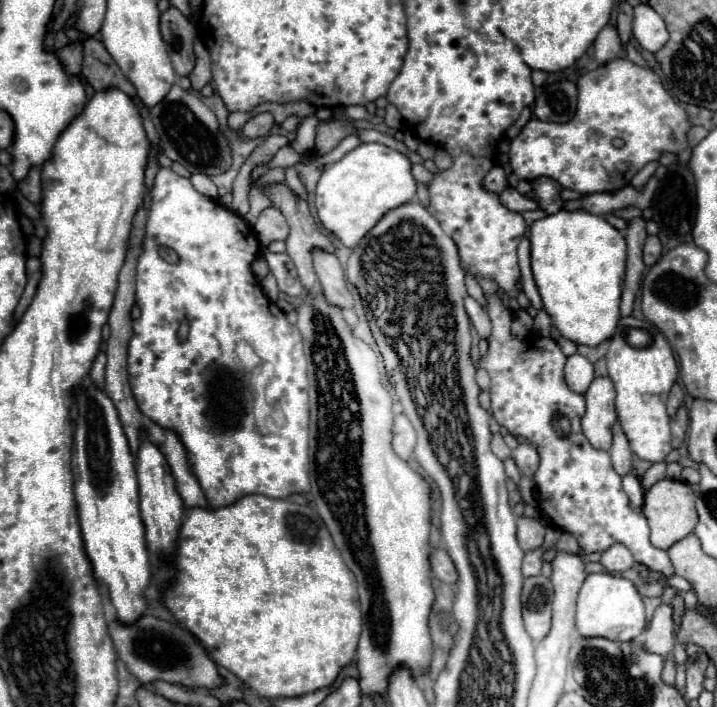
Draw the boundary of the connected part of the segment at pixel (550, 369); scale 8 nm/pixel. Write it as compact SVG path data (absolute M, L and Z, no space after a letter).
M487 296L489 306L487 314L493 322L493 332L489 340L489 350L481 358L479 366L489 372L491 378L491 412L495 420L507 428L509 434L515 438L527 438L539 452L541 464L533 476L535 488L537 488L537 504L543 516L551 522L553 528L559 528L563 532L569 532L581 546L583 554L593 552L605 552L611 544L623 544L631 550L633 558L655 572L661 572L663 576L673 574L671 560L665 550L659 550L651 546L649 542L649 526L645 516L639 510L633 510L629 506L629 498L621 488L621 476L613 470L611 462L607 462L607 452L601 452L597 448L591 448L589 440L581 432L581 416L585 412L585 398L581 394L575 394L569 390L563 378L565 368L565 354L559 350L559 346L551 338L531 338L531 340L519 340L511 334L511 312L501 304L499 296Z

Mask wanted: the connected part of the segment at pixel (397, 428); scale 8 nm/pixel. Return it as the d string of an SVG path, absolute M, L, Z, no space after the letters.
M405 414L395 416L391 434L393 434L393 450L395 450L395 454L399 458L403 458L403 460L409 460L411 454L413 454L413 448L415 448L415 430L413 430L413 426L407 420Z

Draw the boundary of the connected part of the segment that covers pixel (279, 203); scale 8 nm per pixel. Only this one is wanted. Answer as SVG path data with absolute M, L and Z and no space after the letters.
M267 184L267 186L261 186L261 190L271 200L271 204L285 216L285 220L289 224L291 232L289 232L289 238L287 238L287 254L295 262L295 268L299 272L299 280L301 280L305 292L309 296L319 296L319 282L317 282L317 276L315 276L313 266L311 266L311 250L315 246L319 246L319 248L323 248L327 252L333 252L333 244L331 244L329 236L317 232L317 224L315 224L315 220L309 214L307 202L301 196L293 194L293 190L287 184Z

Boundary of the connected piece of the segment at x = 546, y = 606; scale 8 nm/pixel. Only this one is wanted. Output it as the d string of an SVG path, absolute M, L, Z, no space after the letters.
M543 574L525 578L523 584L523 620L533 640L543 640L551 628L551 580Z

